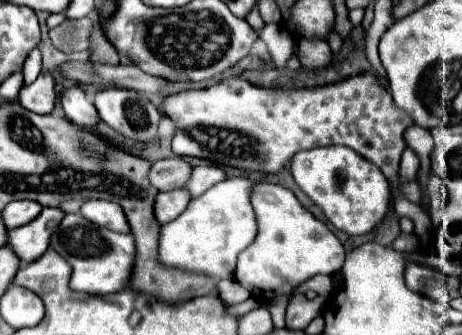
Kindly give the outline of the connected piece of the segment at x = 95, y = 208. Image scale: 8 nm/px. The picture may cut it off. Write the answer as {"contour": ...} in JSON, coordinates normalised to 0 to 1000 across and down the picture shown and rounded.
{"contour":[[[197,594],[184,600],[175,618],[175,642],[206,672],[258,690],[258,696],[279,696],[279,666],[271,654],[271,636],[258,606],[245,600],[219,600],[219,594]]]}

